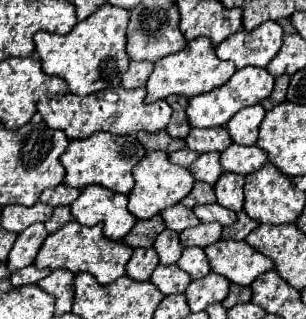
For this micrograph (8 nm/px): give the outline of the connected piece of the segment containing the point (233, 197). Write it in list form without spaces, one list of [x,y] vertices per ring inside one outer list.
[[[223,173],[219,181],[215,183],[215,195],[217,203],[231,209],[231,211],[241,211],[243,209],[243,185],[245,185],[245,175],[239,173]]]

